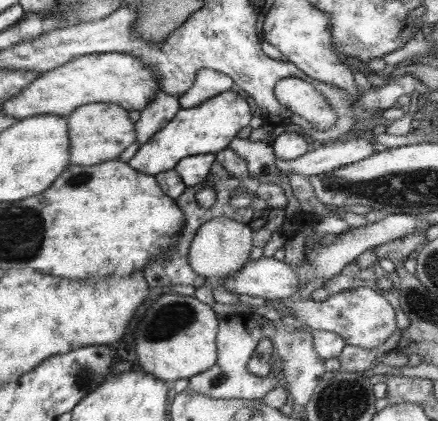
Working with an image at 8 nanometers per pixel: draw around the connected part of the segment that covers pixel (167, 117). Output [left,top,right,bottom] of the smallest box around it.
[135,90,180,145]

